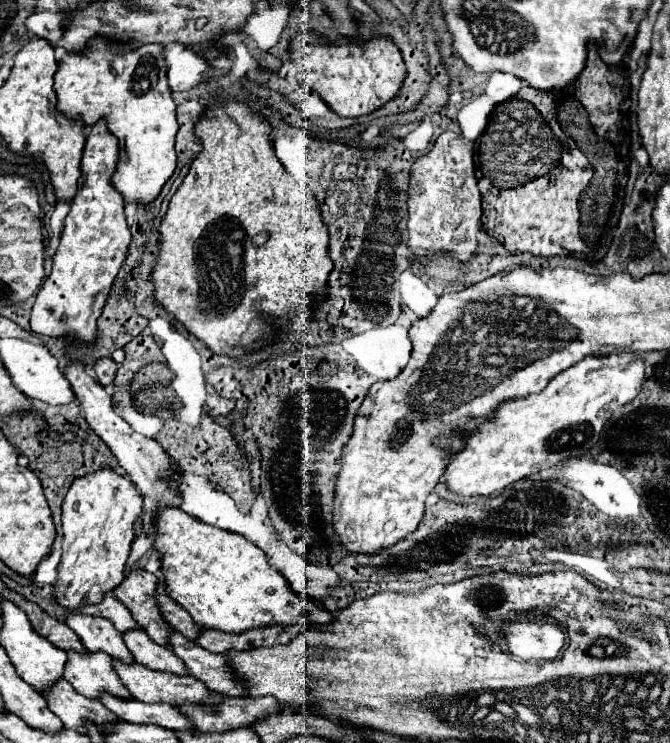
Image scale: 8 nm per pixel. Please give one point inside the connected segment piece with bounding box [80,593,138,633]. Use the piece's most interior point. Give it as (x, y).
(110, 608)

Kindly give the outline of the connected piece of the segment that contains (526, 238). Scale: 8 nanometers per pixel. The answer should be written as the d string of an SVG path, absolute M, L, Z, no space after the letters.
M572 145L570 151L562 151L562 161L550 175L532 179L516 189L504 189L508 191L508 201L502 201L502 207L482 207L482 227L496 237L508 253L532 253L538 257L586 255L590 249L580 235L580 197L592 185L592 177L592 163Z

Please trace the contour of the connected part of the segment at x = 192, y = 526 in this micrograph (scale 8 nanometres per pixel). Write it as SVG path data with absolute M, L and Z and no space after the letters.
M162 507L154 519L154 535L154 549L162 553L166 595L184 607L200 627L240 633L260 625L296 623L312 611L322 611L296 595L286 579L268 565L266 555L238 533L206 525L178 507Z

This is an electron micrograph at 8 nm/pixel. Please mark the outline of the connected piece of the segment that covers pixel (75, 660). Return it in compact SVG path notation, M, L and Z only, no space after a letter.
M68 651L68 665L64 671L64 679L82 695L98 699L102 691L110 691L110 695L118 699L132 697L122 681L118 679L112 657L106 653L76 653Z

